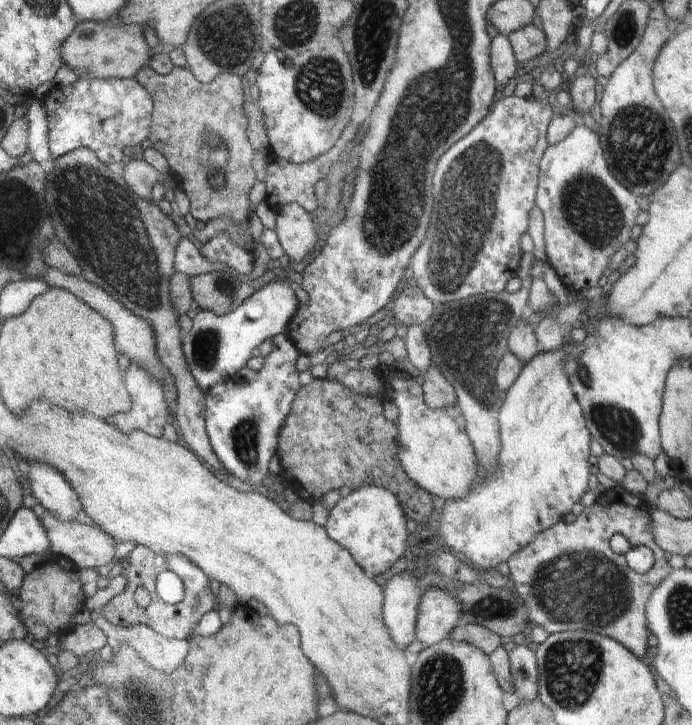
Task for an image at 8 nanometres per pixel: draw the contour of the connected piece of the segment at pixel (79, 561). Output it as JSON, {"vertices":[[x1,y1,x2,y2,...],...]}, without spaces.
{"vertices":[[44,510,42,526,48,536,48,548,53,556,64,556,68,560,73,560,80,568,96,569,98,566,109,566,113,563,115,548,118,543,107,532,104,532,96,523,92,526,81,524,77,521,64,522,56,518,52,512]]}

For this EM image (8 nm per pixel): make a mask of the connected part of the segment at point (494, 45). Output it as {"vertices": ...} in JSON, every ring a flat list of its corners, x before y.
{"vertices":[[496,34,491,42,490,66,494,74,495,88,504,88,516,74,515,59,510,40,504,34]]}

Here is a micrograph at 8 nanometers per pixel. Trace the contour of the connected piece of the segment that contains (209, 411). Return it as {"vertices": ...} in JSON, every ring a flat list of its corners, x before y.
{"vertices":[[281,332,272,337,272,350,264,359,264,366,258,371,254,380,248,381,246,378,239,380,238,377,227,378,222,384,212,386,205,394,205,427,212,450,232,476,249,484,262,485,264,477,270,472,268,464,272,460,272,456,277,454,276,446,278,446,280,429,292,408,292,400,296,398,296,393,301,387,298,381,300,371,296,368,298,356,300,353,296,345,288,338,286,332]]}

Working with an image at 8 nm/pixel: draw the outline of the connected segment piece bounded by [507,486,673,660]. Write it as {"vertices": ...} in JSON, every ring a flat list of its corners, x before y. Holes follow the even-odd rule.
{"vertices":[[617,486,610,492,602,491,602,496,571,524,562,520,538,532,524,548,512,554,507,563,510,586,526,606,530,627,542,626,549,634,596,630,595,633,623,644,636,658,647,660,651,632,646,620,646,604,652,590,672,572,669,557,656,544,648,501],[614,534,622,534,631,546,650,548,655,556,654,566,644,574,630,570,625,555,614,553,610,547]]}

